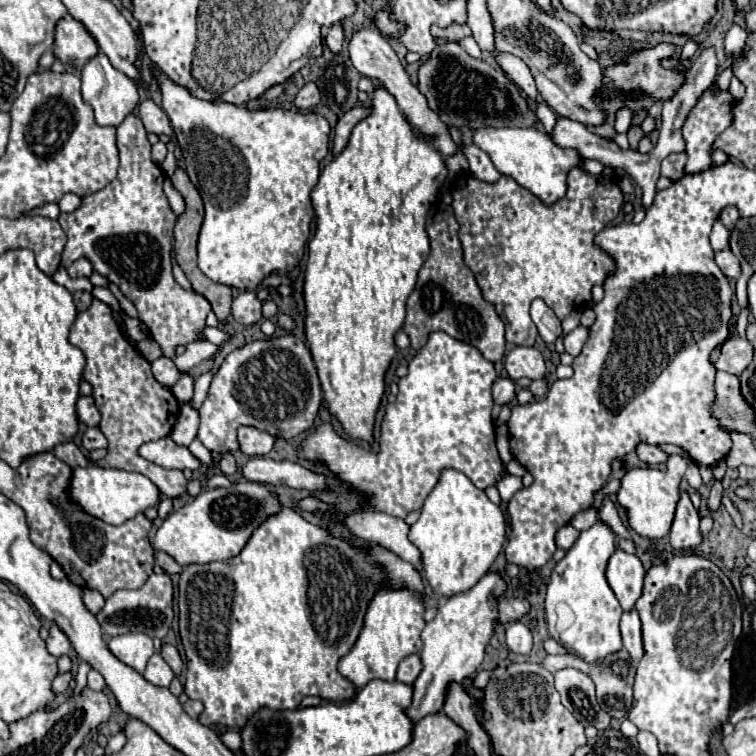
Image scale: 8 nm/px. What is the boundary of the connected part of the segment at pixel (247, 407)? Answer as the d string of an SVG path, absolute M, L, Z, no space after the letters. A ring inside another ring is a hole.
M290 332L278 338L254 340L230 352L214 374L208 396L200 406L198 440L218 454L240 450L236 440L240 426L252 426L274 438L292 440L312 428L320 404L322 390L304 340Z

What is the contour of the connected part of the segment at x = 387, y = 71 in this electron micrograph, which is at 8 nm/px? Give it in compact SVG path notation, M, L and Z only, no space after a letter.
M360 30L356 32L352 38L350 38L350 60L354 64L354 68L368 76L368 78L374 78L374 80L380 80L384 88L388 88L388 92L396 98L398 102L398 108L406 114L406 118L410 120L410 124L416 128L416 132L420 132L422 136L432 136L432 146L436 150L442 152L442 156L450 156L456 152L456 144L452 142L450 134L448 134L448 128L440 122L440 118L428 108L426 104L426 98L418 92L418 88L408 80L402 64L398 62L396 58L396 52L390 48L390 44L380 36L376 34L374 30Z

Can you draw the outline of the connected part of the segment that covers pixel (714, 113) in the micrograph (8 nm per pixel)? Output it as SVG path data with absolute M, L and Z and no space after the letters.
M704 92L700 96L682 128L688 152L688 162L684 168L686 174L704 172L712 166L710 146L716 136L730 126L732 106L734 98L728 92L720 92L718 96L710 96L708 92Z

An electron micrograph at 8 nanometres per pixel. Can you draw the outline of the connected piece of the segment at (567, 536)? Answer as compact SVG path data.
M564 526L564 528L560 528L558 530L558 534L556 534L556 546L558 548L564 548L564 550L568 550L574 542L576 542L576 536L578 536L580 532L574 528L574 526Z

